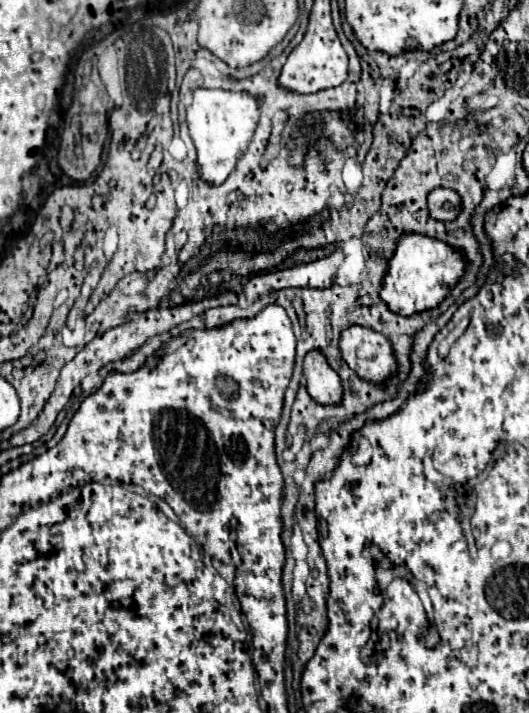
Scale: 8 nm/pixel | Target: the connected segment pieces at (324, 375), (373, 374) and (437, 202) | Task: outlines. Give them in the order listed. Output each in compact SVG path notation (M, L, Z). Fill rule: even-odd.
M308 352L304 358L304 378L308 394L322 406L336 406L342 402L342 384L338 374L328 366L324 354Z
M350 326L348 330L344 330L340 338L340 350L342 350L342 358L346 360L346 364L366 382L384 386L388 378L398 374L398 360L396 360L390 340L374 330L368 330L364 326Z
M436 188L436 190L432 190L432 194L428 196L428 208L430 208L432 218L442 220L442 222L452 222L452 220L458 218L458 212L460 212L460 208L462 208L460 194L458 194L456 190L450 190L450 188ZM446 202L454 204L454 212L444 208Z

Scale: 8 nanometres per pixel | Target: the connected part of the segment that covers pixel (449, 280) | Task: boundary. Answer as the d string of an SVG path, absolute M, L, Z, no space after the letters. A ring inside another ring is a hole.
M404 234L404 238L400 238L396 254L392 256L392 262L388 262L388 278L384 278L384 290L380 296L392 312L402 316L438 308L440 302L458 284L466 266L466 258L460 248L454 248L448 242L430 236Z

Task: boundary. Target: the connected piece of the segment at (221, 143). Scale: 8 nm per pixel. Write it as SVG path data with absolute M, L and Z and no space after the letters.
M198 88L194 90L192 104L186 108L186 122L190 128L190 136L196 146L196 168L198 176L206 184L220 186L236 168L240 154L250 146L254 130L260 118L260 98L248 92L232 92L232 90L212 90Z

